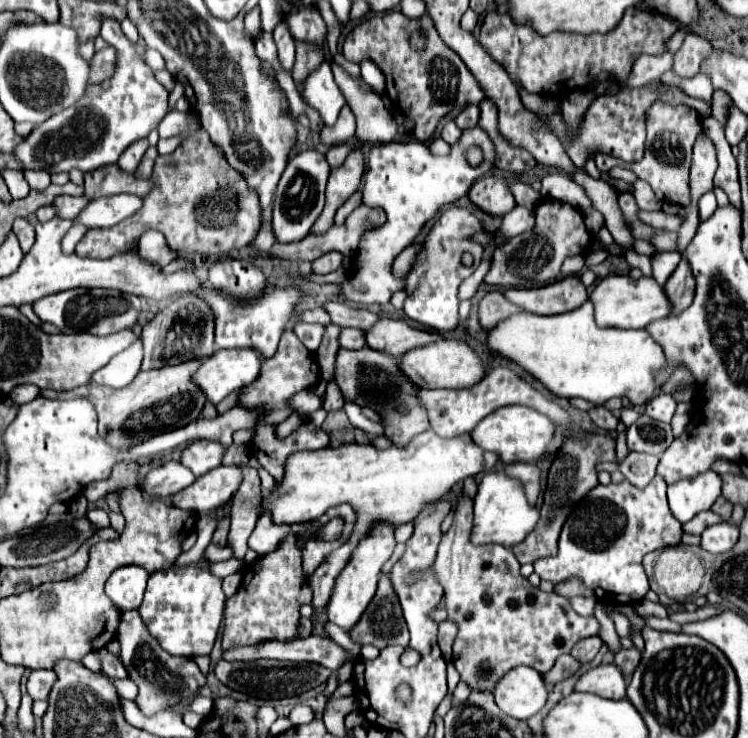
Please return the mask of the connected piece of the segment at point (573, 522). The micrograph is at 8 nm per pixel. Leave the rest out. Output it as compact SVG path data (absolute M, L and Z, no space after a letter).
M660 476L644 490L638 490L626 480L622 484L598 484L566 520L558 542L558 554L536 560L534 570L542 580L550 580L552 584L576 578L586 588L596 590L596 598L602 604L636 604L650 590L642 566L644 554L680 544L682 534L682 524L668 508L666 484Z

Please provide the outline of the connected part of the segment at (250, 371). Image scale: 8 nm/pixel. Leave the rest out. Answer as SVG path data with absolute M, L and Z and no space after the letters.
M218 350L198 366L192 382L204 392L208 402L218 404L232 390L252 384L260 374L260 366L262 356L256 350Z

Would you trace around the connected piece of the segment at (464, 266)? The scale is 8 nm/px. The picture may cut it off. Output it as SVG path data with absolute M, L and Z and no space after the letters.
M446 208L440 220L426 236L424 250L418 254L416 264L408 272L404 312L408 318L434 328L444 334L458 326L458 286L478 268L482 258L482 246L472 242L470 236L480 232L482 224L466 208Z

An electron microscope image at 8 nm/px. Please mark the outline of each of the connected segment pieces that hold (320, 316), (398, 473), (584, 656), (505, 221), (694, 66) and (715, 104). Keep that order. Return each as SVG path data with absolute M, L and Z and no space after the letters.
M308 308L308 310L302 310L298 316L300 316L300 320L304 320L304 322L320 322L322 326L330 324L328 314L324 314L322 308Z
M432 430L416 436L408 448L390 446L386 450L376 450L370 444L346 444L312 452L294 452L286 458L284 478L276 482L276 488L268 496L262 498L258 510L262 514L270 512L274 524L304 524L320 518L328 508L336 504L346 502L354 508L356 522L350 538L338 550L330 552L308 578L314 594L312 606L318 614L322 614L324 604L332 592L334 578L344 568L352 550L360 538L366 536L374 522L386 520L392 524L404 524L414 520L426 504L440 500L456 482L486 470L486 460L488 470L498 462L494 452L486 452L472 444L468 434L446 440L436 436Z
M598 636L584 638L584 640L580 640L580 642L572 648L570 654L572 654L576 660L580 660L580 662L584 664L584 662L590 662L590 660L598 654L600 646L602 646L602 640L600 640Z
M516 206L512 212L508 212L502 218L502 234L507 237L514 237L516 234L524 234L526 230L534 228L534 212L524 206Z
M696 34L686 36L682 48L674 54L674 72L680 78L692 78L700 72L702 62L712 54L712 44Z
M714 90L714 94L712 94L712 116L714 116L714 120L718 120L722 126L726 126L730 108L732 108L730 96L726 96L724 90Z

